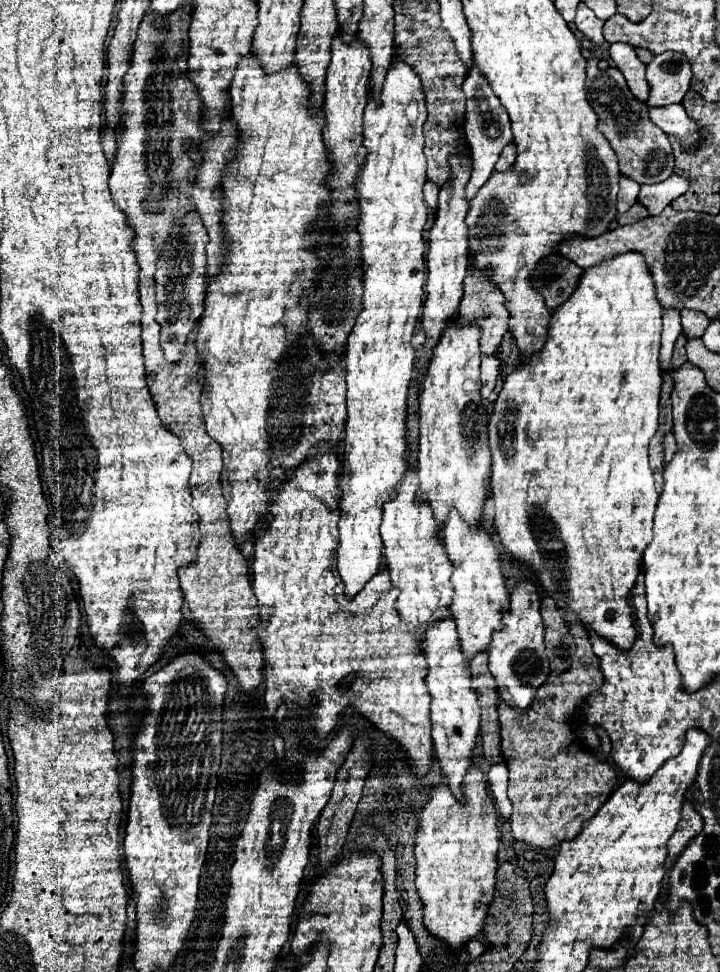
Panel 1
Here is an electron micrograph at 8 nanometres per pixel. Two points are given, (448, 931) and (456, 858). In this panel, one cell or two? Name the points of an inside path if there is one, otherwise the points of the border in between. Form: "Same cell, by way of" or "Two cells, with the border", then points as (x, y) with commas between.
Same cell, by way of (453, 902)

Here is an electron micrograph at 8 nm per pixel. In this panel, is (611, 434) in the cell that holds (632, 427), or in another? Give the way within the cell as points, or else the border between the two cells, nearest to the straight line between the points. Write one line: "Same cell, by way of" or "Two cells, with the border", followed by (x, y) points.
Same cell, by way of (622, 427)

